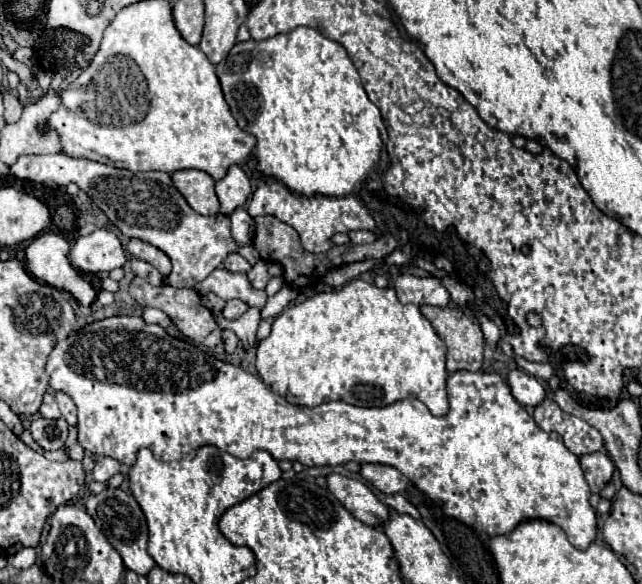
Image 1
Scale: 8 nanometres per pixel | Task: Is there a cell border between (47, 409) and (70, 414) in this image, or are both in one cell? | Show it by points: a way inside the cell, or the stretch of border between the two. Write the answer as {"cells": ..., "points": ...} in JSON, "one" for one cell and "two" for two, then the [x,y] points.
{"cells":"two","points":[[54,392],[55,399],[57,400],[62,415],[61,420]]}

